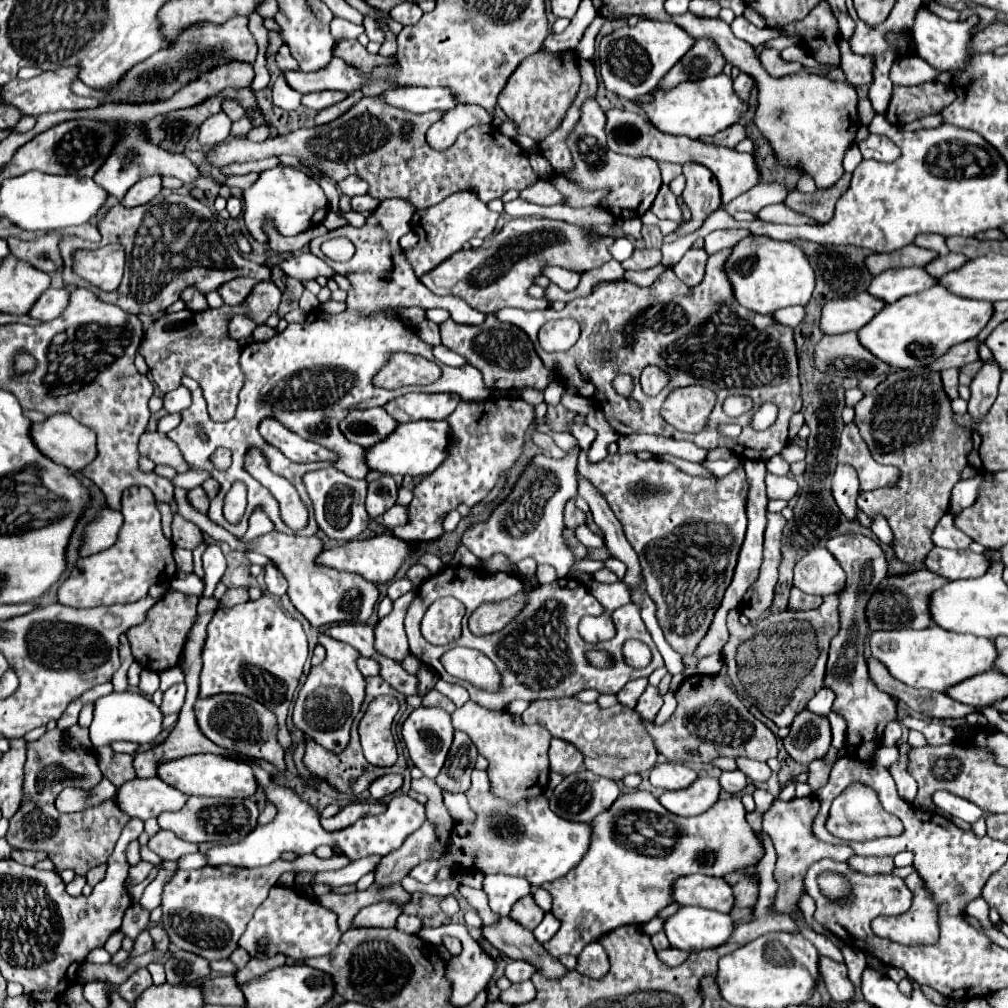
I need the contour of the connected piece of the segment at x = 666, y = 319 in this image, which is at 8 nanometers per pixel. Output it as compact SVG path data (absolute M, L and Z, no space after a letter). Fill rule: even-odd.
M733 247L721 249L711 255L711 263L707 265L707 273L699 285L689 289L683 285L673 269L661 273L661 277L645 289L639 289L627 281L617 283L601 283L593 289L589 297L575 299L565 305L563 311L543 309L531 311L529 315L511 315L509 321L521 327L535 345L539 345L537 331L549 319L571 317L581 325L581 335L577 343L569 351L547 353L537 347L543 363L565 383L573 385L579 395L587 399L597 399L605 413L609 425L619 435L633 433L649 433L661 435L669 439L691 441L705 451L711 451L725 443L717 433L717 425L721 423L739 423L743 427L737 439L727 441L739 457L747 459L769 459L787 445L787 427L793 413L801 409L801 383L799 383L799 361L797 349L793 341L793 329L773 321L771 315L759 315L739 305L733 297L733 289L729 285L729 277L725 277L725 261ZM647 365L665 367L673 379L669 387L657 397L647 397L641 391L639 375ZM619 373L629 373L635 377L633 397L639 403L639 409L631 409L629 401L615 393L611 381ZM703 385L721 393L721 403L729 395L747 395L753 397L755 409L771 399L779 407L779 417L771 425L771 429L755 431L749 427L753 411L741 415L741 419L731 419L719 409L721 421L717 421L717 411L709 415L709 423L701 433L683 433L667 425L661 417L661 405L667 395L677 387ZM743 447L743 449L735 449Z

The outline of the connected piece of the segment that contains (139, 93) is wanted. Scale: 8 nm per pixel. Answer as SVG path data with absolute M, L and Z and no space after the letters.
M233 17L225 23L197 23L189 27L169 47L133 65L133 69L129 69L129 73L125 73L125 77L117 85L113 85L113 89L107 89L107 93L115 101L131 101L131 103L163 101L169 99L175 91L179 91L187 83L215 69L215 63L241 61L253 65L255 57L257 57L257 43L251 31L247 29L245 17Z

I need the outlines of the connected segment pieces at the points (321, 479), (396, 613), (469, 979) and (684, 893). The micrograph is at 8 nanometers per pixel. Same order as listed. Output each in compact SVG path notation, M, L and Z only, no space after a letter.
M325 467L325 469L305 473L303 485L313 501L313 515L315 515L317 527L329 539L351 541L369 527L369 515L365 511L365 495L367 495L365 479L353 479L335 467Z
M417 589L401 595L395 601L393 611L379 620L374 629L375 649L382 655L395 661L401 662L409 655L407 647L407 636L403 629L403 619L405 619L405 609L409 609L409 601L417 595Z
M449 923L437 928L424 927L418 933L423 941L434 944L442 940L442 936L453 934L461 943L463 943L463 951L457 955L457 957L451 957L451 961L447 963L447 977L453 981L453 993L451 993L451 1003L455 1007L463 1007L463 1005L469 1005L477 993L485 991L495 969L497 969L497 963L495 959L469 935L469 931L463 927L462 924Z
M689 875L677 879L673 885L673 895L675 899L687 899L677 901L681 905L697 905L721 913L729 913L735 903L731 885L721 877L709 875Z

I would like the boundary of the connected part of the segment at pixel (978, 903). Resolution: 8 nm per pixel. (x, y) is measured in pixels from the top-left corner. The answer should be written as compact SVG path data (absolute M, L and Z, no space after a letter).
M977 898L970 902L966 907L966 913L975 917L986 929L999 930L999 927L991 924L989 919L990 907L983 898Z

